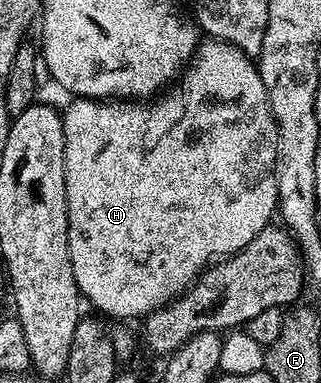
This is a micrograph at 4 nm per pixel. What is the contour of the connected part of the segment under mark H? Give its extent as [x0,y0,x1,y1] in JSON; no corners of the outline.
[62,39,279,319]

